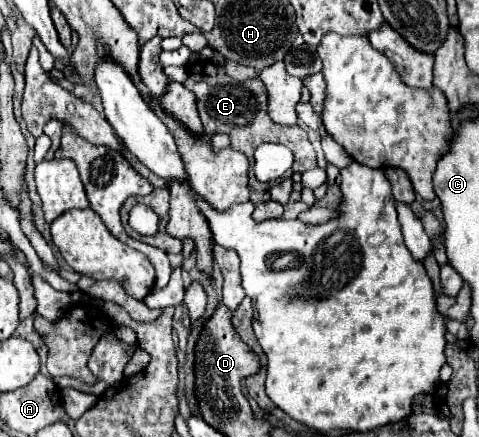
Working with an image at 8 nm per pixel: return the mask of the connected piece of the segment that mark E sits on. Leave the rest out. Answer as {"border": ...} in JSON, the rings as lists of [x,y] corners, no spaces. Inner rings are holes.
{"border":[[[198,61],[194,65],[188,67],[188,79],[184,83],[188,89],[192,89],[196,93],[196,101],[198,101],[198,113],[204,125],[204,131],[208,135],[214,133],[228,133],[232,139],[232,147],[236,147],[236,151],[242,151],[252,165],[252,155],[254,149],[262,143],[282,143],[288,145],[290,151],[294,153],[294,167],[292,167],[292,175],[294,173],[304,173],[308,169],[316,167],[316,153],[314,147],[308,141],[308,135],[304,129],[300,127],[280,127],[276,125],[266,111],[266,89],[264,83],[256,77],[256,79],[248,79],[248,81],[236,81],[232,77],[226,75],[224,67],[214,65],[210,61]]]}

